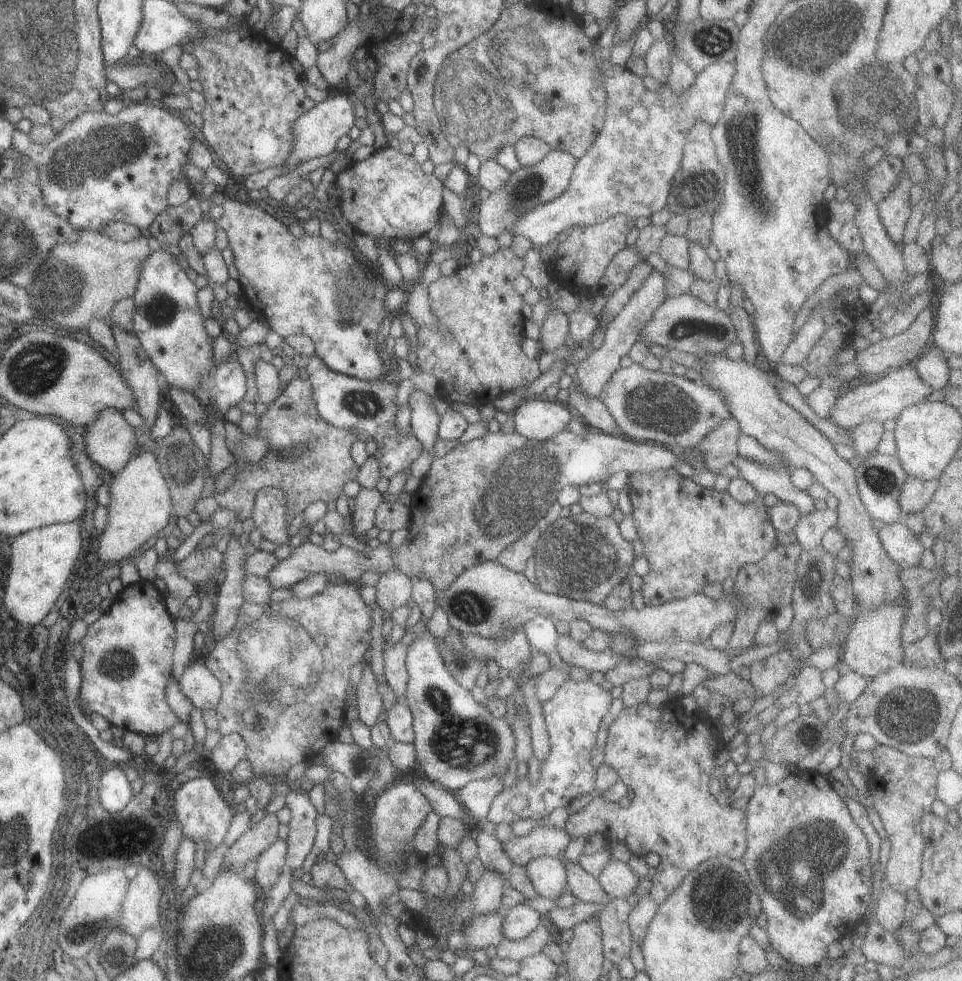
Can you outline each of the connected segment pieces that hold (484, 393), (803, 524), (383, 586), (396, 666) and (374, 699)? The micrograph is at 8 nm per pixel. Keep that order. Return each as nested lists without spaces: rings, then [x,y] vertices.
[[[500,248],[493,254],[483,256],[478,262],[459,266],[451,276],[440,275],[427,286],[429,312],[435,316],[435,328],[419,326],[416,332],[415,365],[419,373],[434,376],[438,383],[437,395],[451,403],[460,401],[463,404],[479,407],[491,405],[501,394],[510,393],[514,388],[529,385],[540,371],[537,357],[529,358],[521,351],[518,339],[523,335],[524,318],[521,308],[524,306],[521,296],[515,292],[513,281],[521,275],[523,261],[511,248]]]
[[[813,509],[808,515],[800,515],[790,534],[802,550],[809,550],[820,545],[823,534],[834,527],[836,511],[833,509]]]
[[[383,572],[374,588],[375,604],[385,616],[410,601],[411,582],[409,576],[405,576],[403,572]]]
[[[387,639],[384,640],[385,646],[383,646],[383,664],[382,675],[384,676],[384,682],[395,694],[395,700],[397,703],[404,703],[405,696],[405,682],[407,681],[407,672],[405,667],[405,658],[407,647],[403,646],[401,642],[397,644],[391,644]]]
[[[366,664],[361,670],[361,681],[355,688],[354,695],[355,709],[358,713],[358,720],[366,727],[373,727],[383,715],[383,702],[377,692],[375,676]]]

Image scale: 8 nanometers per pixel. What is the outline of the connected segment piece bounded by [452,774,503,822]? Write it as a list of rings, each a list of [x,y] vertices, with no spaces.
[[[489,774],[487,778],[473,780],[462,788],[457,788],[457,791],[453,791],[452,794],[476,822],[483,822],[491,800],[502,790],[502,785],[503,776]]]

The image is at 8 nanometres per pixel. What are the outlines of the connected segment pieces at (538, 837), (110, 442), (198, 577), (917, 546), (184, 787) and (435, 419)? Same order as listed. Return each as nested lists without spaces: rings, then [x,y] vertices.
[[[545,823],[536,826],[531,832],[509,838],[502,844],[503,854],[513,864],[524,866],[529,860],[539,856],[558,857],[569,844],[569,834],[563,828],[554,828]]]
[[[107,408],[97,414],[97,418],[85,427],[85,438],[83,438],[82,451],[91,462],[97,464],[111,475],[120,472],[125,464],[133,457],[132,451],[137,444],[133,428],[125,422],[121,411],[115,408]]]
[[[213,545],[208,548],[195,549],[181,562],[174,564],[175,572],[195,587],[201,588],[215,584],[221,576],[222,553]]]
[[[901,520],[884,524],[877,530],[876,534],[886,555],[901,569],[919,565],[921,552],[925,548],[919,542],[918,536]]]
[[[207,777],[191,778],[181,784],[173,793],[172,810],[179,826],[181,826],[182,836],[193,840],[193,844],[203,842],[205,854],[221,844],[234,815]]]
[[[415,387],[414,391],[409,394],[406,404],[410,409],[410,430],[417,438],[422,450],[430,454],[437,441],[436,431],[440,416],[432,404],[432,398],[425,393]]]

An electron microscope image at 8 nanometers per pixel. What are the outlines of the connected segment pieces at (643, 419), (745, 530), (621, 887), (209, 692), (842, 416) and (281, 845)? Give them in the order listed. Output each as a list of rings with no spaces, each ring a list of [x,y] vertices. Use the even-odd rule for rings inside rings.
[[[637,363],[613,372],[603,384],[598,400],[619,427],[623,438],[650,441],[665,448],[675,444],[682,449],[696,448],[707,432],[731,417],[724,398],[709,386],[671,373],[646,370]]]
[[[672,468],[632,474],[627,479],[624,490],[632,508],[630,517],[635,526],[636,539],[643,546],[643,556],[649,567],[646,574],[641,576],[639,588],[645,605],[661,605],[669,600],[701,593],[705,584],[734,579],[744,564],[759,560],[778,544],[775,539],[776,530],[768,521],[762,494],[758,494],[751,502],[739,504],[726,490],[716,491],[711,487],[697,486]]]
[[[611,858],[597,876],[602,890],[614,898],[629,896],[637,886],[637,876],[633,874],[627,863]]]
[[[191,663],[177,680],[181,694],[194,708],[201,711],[214,709],[220,698],[220,683],[204,664]]]
[[[912,364],[905,365],[890,371],[882,376],[869,378],[855,388],[845,389],[842,394],[837,397],[832,409],[825,419],[833,426],[841,426],[845,430],[856,427],[859,422],[895,420],[899,413],[909,405],[922,401],[932,391],[915,372]]]
[[[277,839],[268,848],[265,848],[261,854],[256,857],[255,876],[253,882],[259,886],[262,896],[267,894],[269,888],[273,886],[273,882],[281,872],[287,846],[285,840]]]

